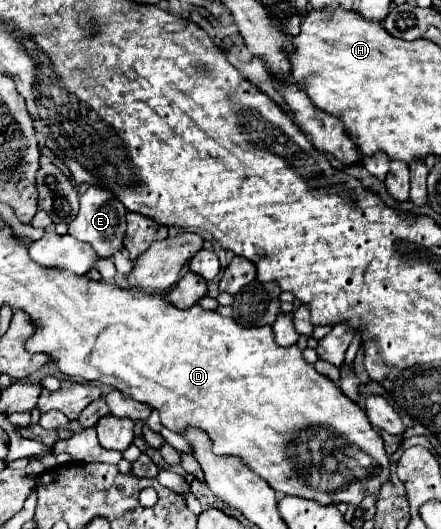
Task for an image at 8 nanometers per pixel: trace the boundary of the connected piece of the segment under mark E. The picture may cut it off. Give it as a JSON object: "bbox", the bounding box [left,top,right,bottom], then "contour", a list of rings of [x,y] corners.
{"bbox":[68,186,126,258],"contour":[[[88,186],[88,190],[80,196],[78,216],[68,224],[68,234],[82,242],[90,242],[100,258],[110,258],[122,248],[122,236],[126,230],[124,214],[126,214],[124,204],[120,204],[120,200],[116,200],[116,196],[112,192],[108,192],[104,188]]]}

